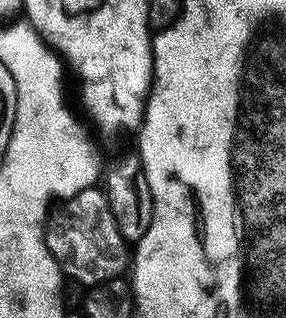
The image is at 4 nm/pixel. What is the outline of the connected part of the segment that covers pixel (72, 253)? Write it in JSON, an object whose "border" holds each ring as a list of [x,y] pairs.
{"border":[[[104,189],[80,190],[73,198],[64,199],[61,206],[48,215],[44,223],[45,243],[51,256],[61,265],[62,275],[74,283],[88,288],[112,282],[117,274],[127,270],[127,243],[111,216]]]}

